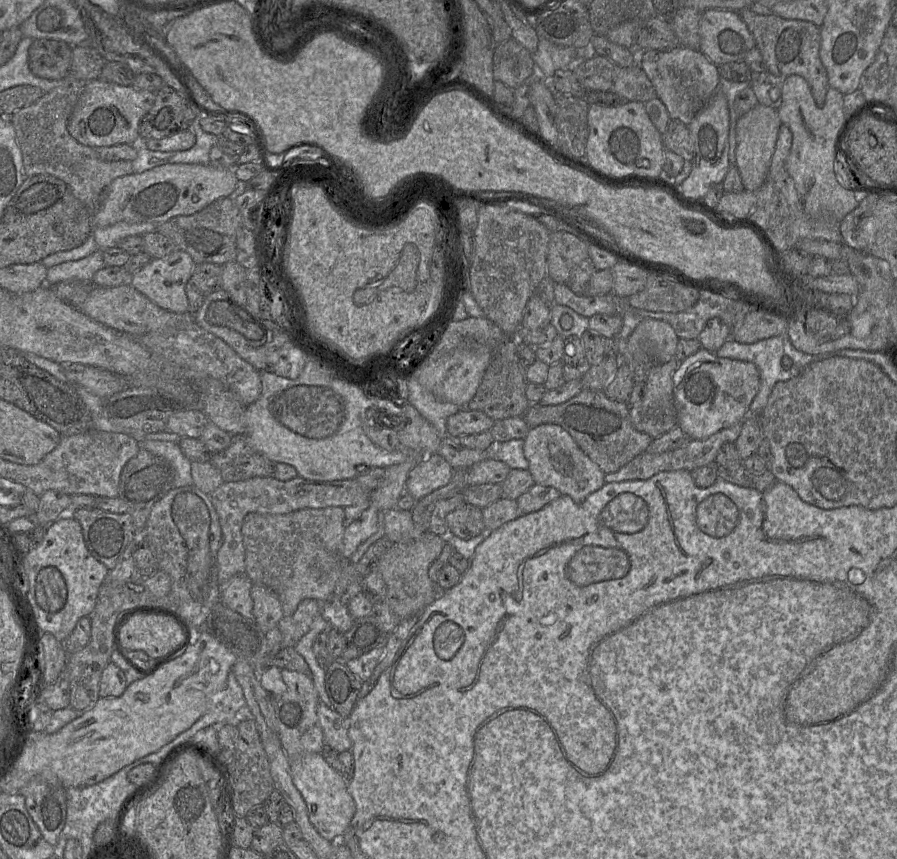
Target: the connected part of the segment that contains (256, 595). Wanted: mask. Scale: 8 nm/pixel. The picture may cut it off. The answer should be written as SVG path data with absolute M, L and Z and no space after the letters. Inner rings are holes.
M253 584L251 588L253 599L254 621L263 633L278 626L284 617L278 596L270 589Z

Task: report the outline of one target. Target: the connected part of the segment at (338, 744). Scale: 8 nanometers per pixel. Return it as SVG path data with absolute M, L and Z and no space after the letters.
M319 701L317 715L324 735L324 743L338 753L351 751L352 741L348 735L348 718L344 719L334 708Z

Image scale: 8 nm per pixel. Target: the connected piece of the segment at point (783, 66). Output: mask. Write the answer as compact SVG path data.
M749 8L739 11L739 14L755 40L766 70L782 79L790 75L803 77L809 84L816 105L822 107L829 86L827 72L819 56L820 27L804 20L784 19L772 13L759 15Z

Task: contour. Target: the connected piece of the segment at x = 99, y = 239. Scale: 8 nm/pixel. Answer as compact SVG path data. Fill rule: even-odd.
M118 222L111 226L94 228L92 234L79 247L57 252L40 261L47 269L52 266L80 260L97 250L104 251L118 246L118 243L129 236L143 236L156 231L157 225L153 223Z

